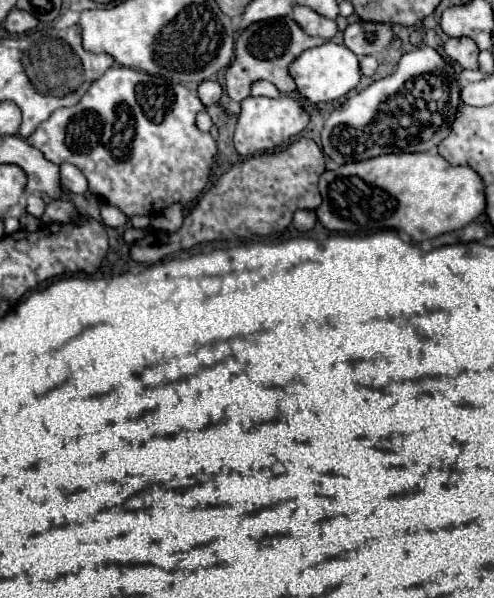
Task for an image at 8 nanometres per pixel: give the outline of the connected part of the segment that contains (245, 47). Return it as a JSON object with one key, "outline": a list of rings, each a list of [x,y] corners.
{"outline":[[[276,17],[260,23],[248,25],[236,39],[236,57],[226,71],[226,93],[234,101],[242,101],[250,95],[250,85],[254,81],[266,79],[278,87],[282,93],[292,93],[296,89],[294,79],[288,75],[288,65],[306,49],[324,45],[326,39],[310,37],[302,31],[302,27],[290,17]]]}

